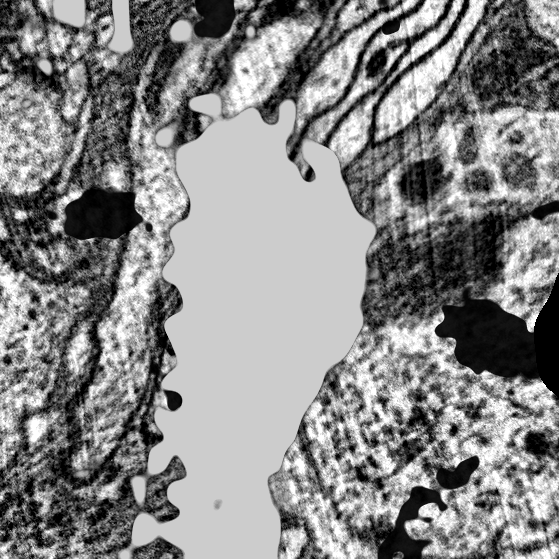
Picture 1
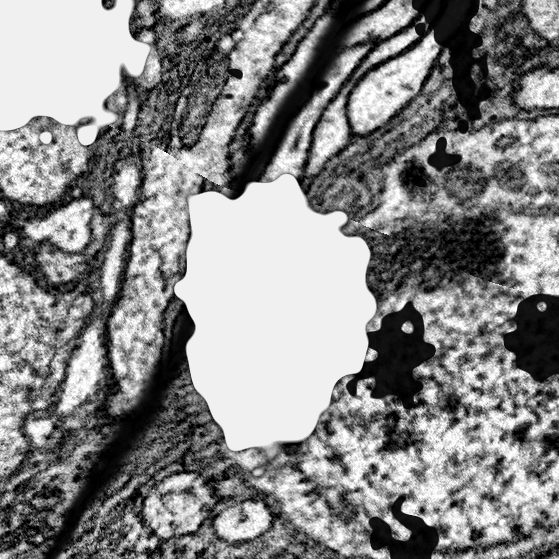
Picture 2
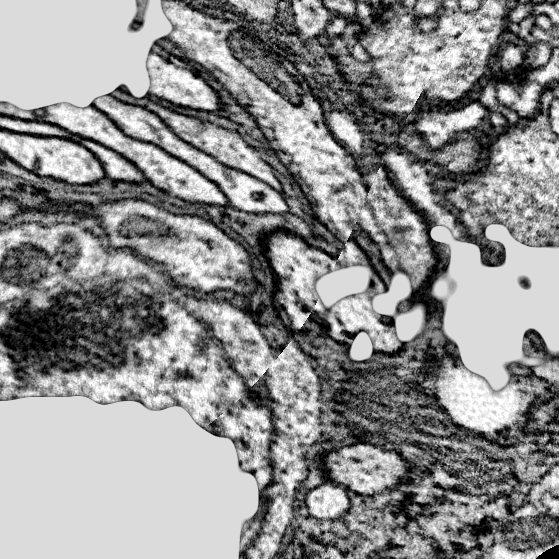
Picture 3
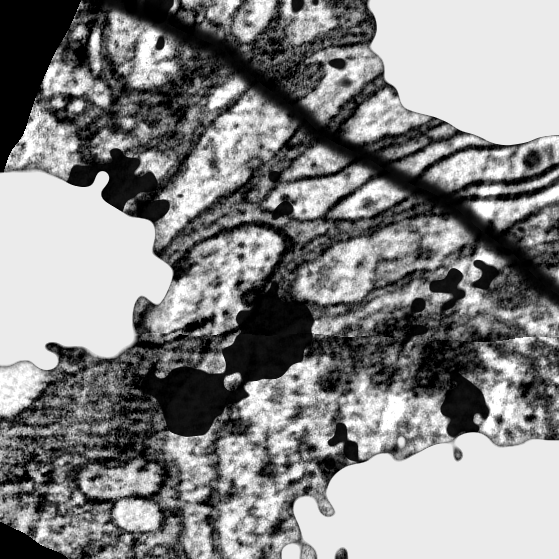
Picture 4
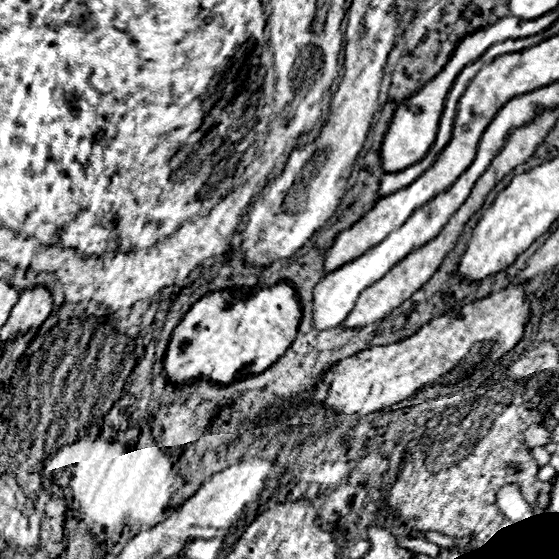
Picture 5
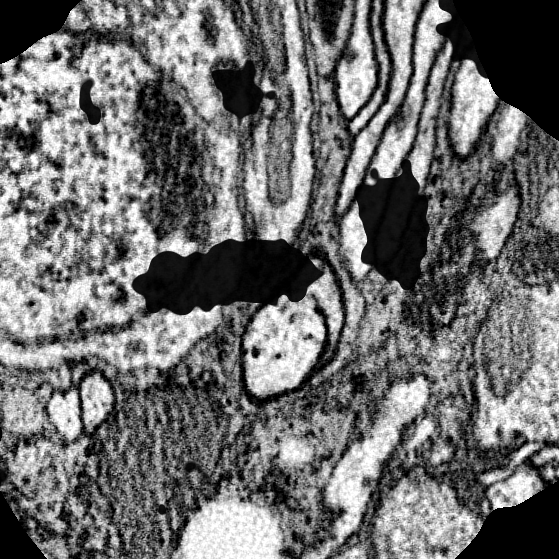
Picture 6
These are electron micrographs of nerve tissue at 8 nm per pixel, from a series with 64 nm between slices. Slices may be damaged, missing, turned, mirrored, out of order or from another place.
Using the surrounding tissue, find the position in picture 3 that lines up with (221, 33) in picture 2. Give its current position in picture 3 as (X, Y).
(221, 13)

